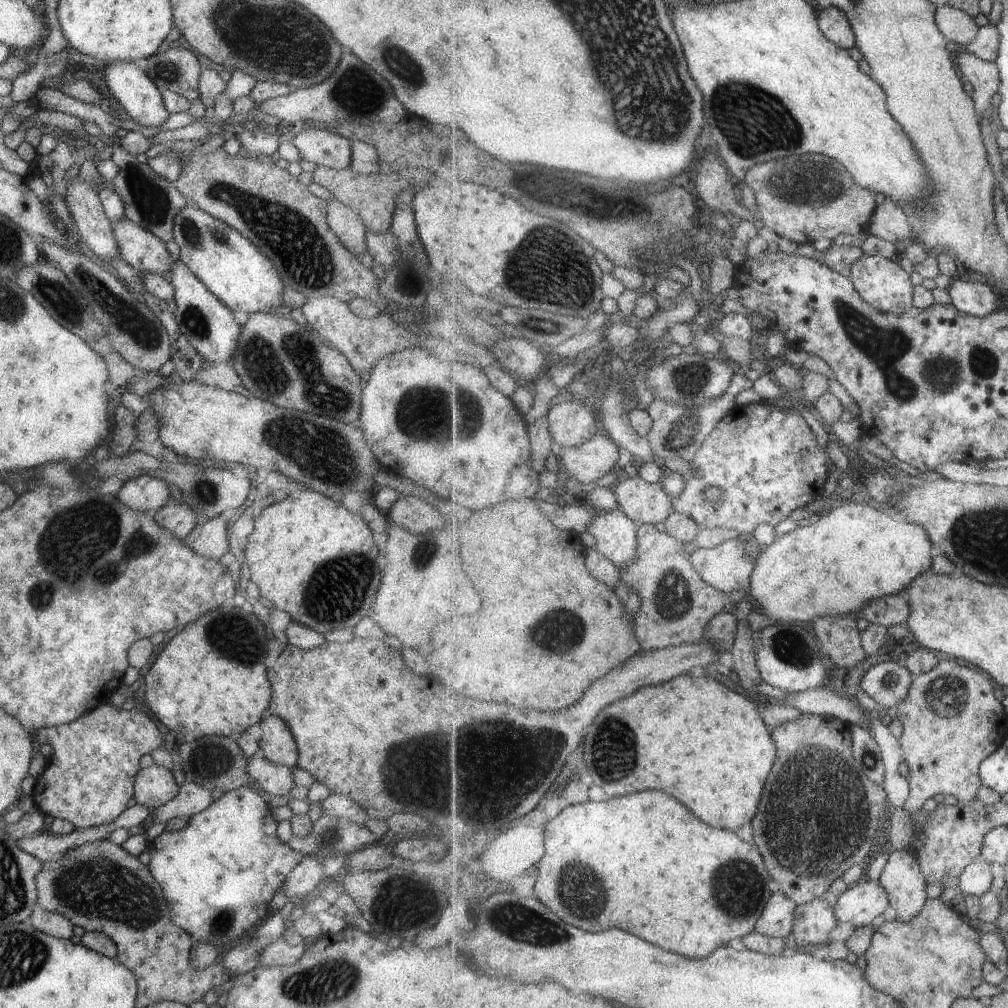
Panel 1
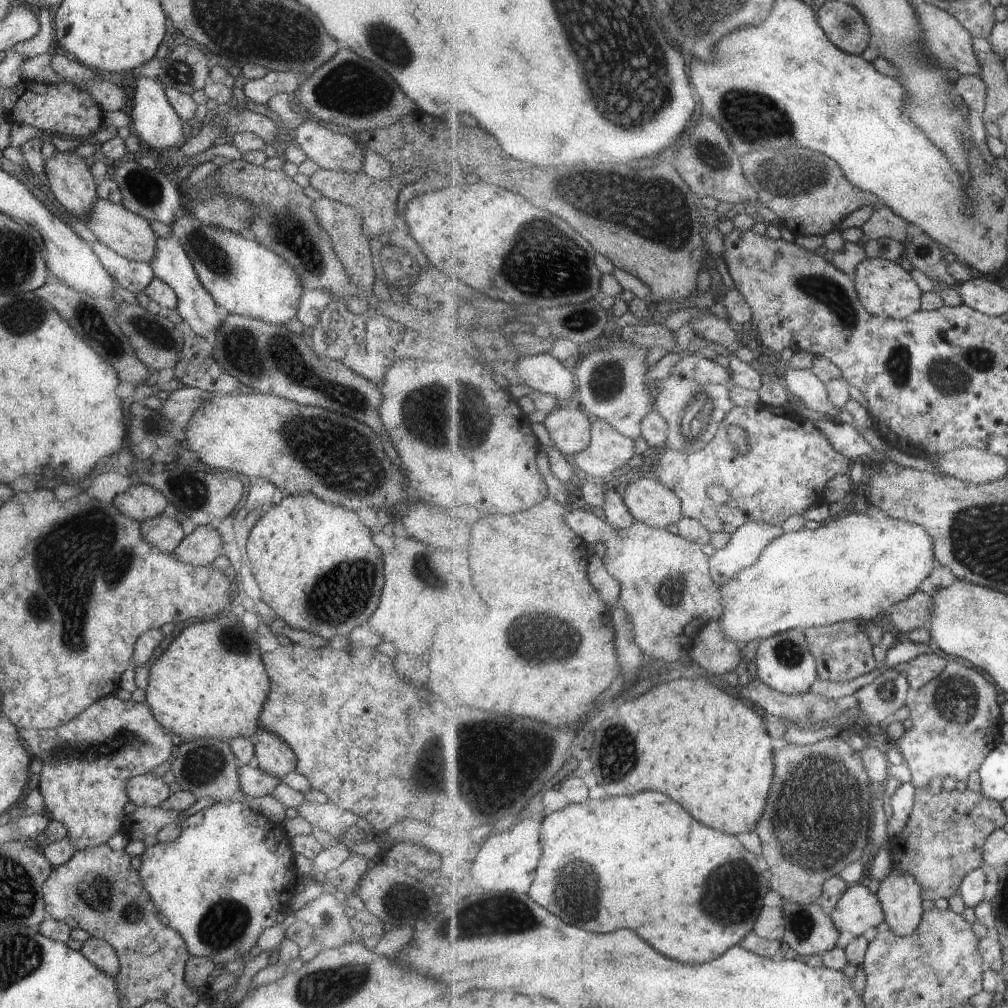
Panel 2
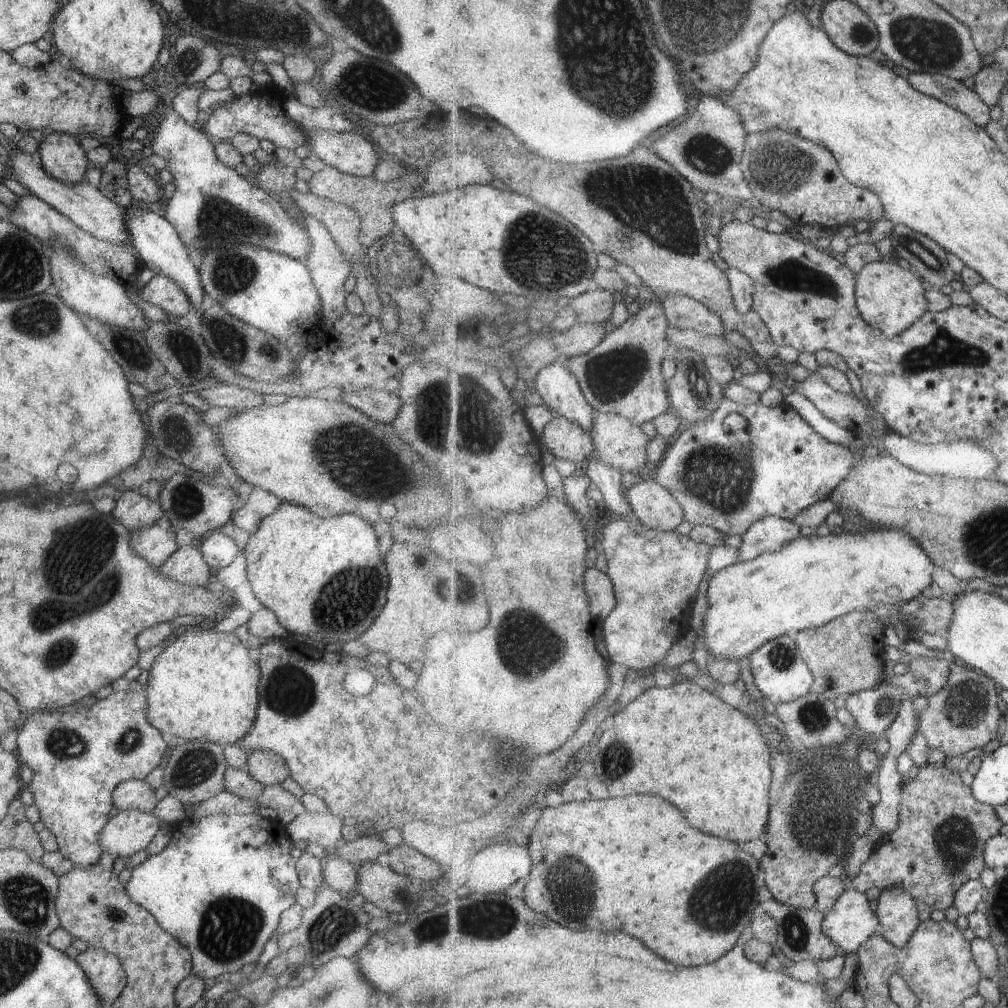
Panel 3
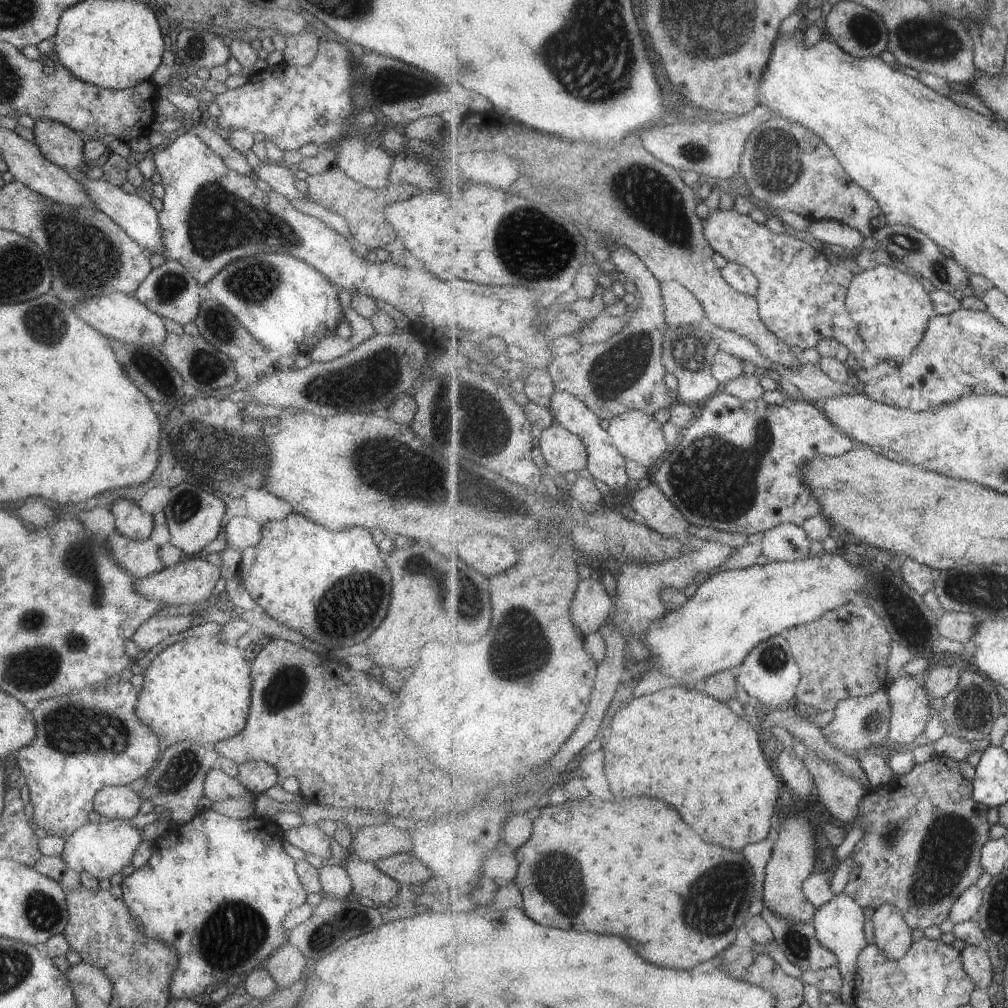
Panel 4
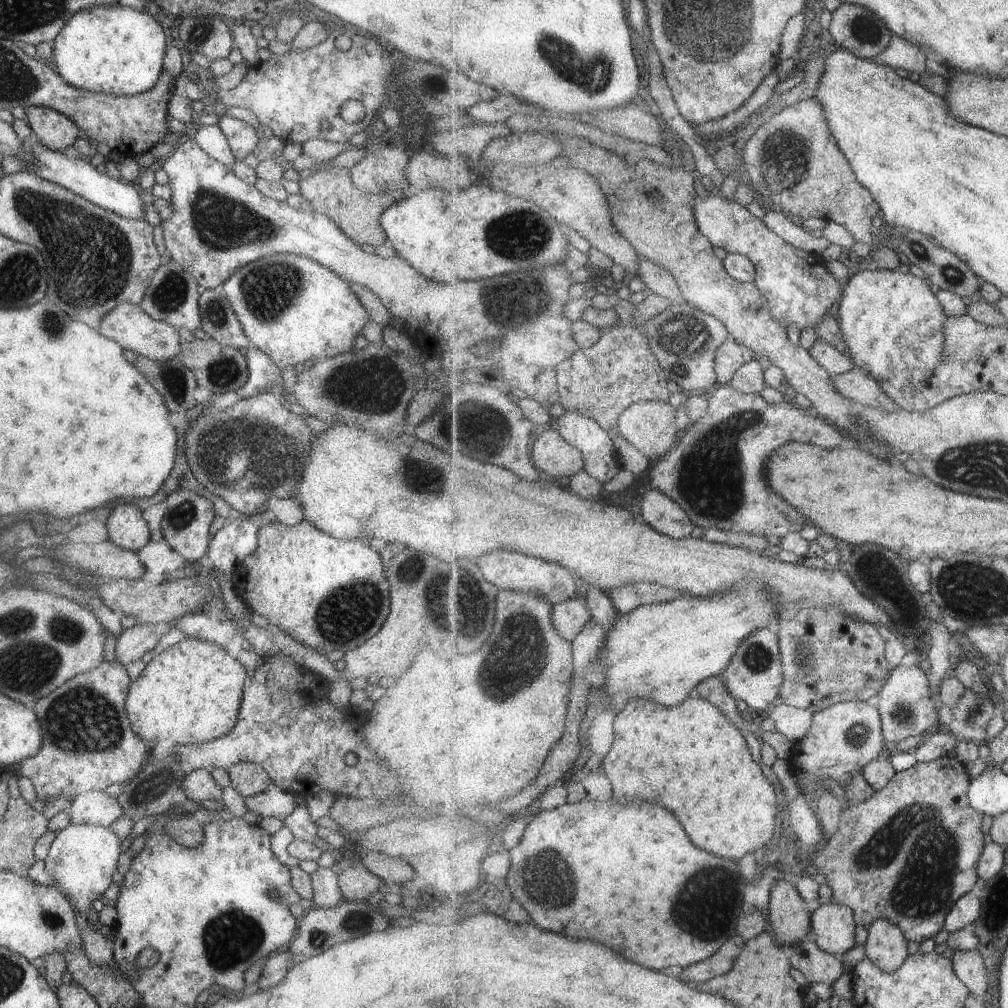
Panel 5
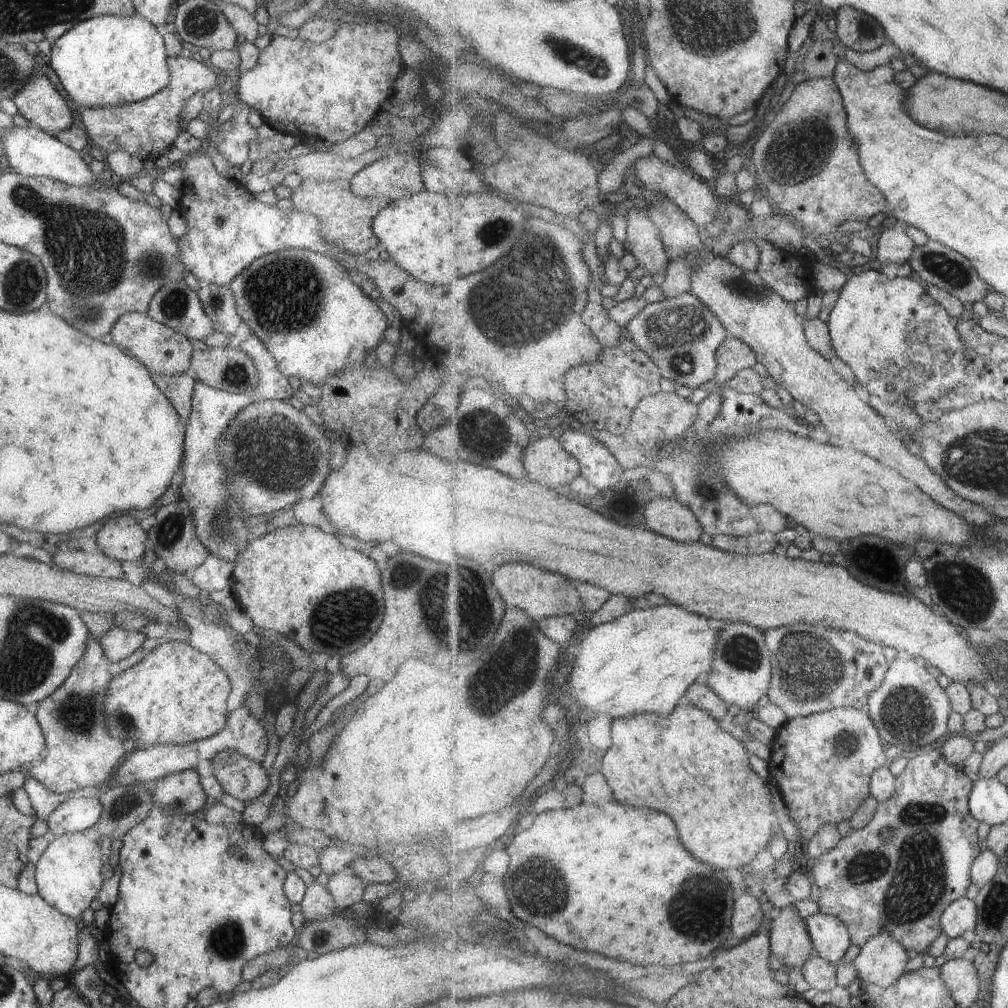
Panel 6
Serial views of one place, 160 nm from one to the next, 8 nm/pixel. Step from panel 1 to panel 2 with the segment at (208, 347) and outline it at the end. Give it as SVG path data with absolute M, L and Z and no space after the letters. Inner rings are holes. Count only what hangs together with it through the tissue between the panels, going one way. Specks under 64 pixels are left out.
M173 234L166 238L156 236L153 258L148 265L153 271L153 276L167 284L175 293L177 297L175 309L181 316L183 324L187 324L188 328L200 337L206 337L209 333L213 333L225 318L225 312L213 302L211 295L199 282L191 259L187 258L187 253L183 250L177 237Z

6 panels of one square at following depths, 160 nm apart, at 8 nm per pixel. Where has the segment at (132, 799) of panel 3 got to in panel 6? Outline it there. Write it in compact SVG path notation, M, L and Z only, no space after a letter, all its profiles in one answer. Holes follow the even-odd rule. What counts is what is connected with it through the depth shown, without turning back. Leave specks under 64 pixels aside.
M69 798L47 816L47 836L52 839L63 832L78 832L90 828L103 812L97 798Z

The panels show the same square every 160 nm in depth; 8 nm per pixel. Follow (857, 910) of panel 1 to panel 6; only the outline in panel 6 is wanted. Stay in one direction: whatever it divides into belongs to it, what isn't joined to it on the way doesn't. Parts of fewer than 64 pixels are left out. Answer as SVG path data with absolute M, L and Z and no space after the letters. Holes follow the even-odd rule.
M817 913L806 919L814 949L831 964L839 963L851 948L847 924L835 916Z

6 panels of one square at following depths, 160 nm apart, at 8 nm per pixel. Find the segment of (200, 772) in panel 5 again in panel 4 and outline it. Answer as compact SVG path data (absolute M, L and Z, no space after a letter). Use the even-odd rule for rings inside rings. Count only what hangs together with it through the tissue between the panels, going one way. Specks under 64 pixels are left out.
M217 767L211 768L204 776L202 791L211 801L222 801L249 793L236 778L231 778Z

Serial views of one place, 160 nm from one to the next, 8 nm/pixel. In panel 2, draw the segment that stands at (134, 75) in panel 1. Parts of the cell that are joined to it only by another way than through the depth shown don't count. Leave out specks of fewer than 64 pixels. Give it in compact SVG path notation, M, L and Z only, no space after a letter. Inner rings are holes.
M143 76L135 77L133 103L130 110L131 126L137 132L137 138L150 153L161 152L165 148L177 148L184 143L181 119L169 104L163 86L157 80Z

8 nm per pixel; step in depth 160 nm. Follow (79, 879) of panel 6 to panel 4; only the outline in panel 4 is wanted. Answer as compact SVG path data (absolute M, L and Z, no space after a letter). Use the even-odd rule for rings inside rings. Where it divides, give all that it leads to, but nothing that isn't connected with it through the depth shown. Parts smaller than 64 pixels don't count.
M111 819L105 824L85 821L65 838L59 857L66 865L79 873L91 875L97 882L103 878L109 879L116 872L120 872L123 866L130 864L131 856L135 852L141 838L140 830L131 828L126 820Z

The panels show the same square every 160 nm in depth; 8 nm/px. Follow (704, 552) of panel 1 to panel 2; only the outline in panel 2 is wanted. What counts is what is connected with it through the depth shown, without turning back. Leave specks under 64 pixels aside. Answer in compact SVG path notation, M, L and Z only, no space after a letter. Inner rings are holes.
M749 521L731 534L727 546L710 557L710 575L717 586L736 577L739 571L753 566L762 555L763 549L786 530L769 521Z

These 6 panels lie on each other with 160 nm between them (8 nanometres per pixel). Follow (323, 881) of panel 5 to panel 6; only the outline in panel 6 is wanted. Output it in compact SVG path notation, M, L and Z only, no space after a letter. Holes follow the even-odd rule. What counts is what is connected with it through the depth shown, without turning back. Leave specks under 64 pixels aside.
M313 880L306 886L304 896L299 902L304 921L325 920L327 916L336 912L336 905L323 884Z

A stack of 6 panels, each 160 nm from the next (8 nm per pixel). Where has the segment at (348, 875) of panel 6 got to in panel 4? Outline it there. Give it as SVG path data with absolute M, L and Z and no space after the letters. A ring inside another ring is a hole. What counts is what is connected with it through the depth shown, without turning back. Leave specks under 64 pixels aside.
M348 859L343 861L343 865L350 876L353 894L369 898L378 905L384 905L397 896L398 882L382 873L372 861Z

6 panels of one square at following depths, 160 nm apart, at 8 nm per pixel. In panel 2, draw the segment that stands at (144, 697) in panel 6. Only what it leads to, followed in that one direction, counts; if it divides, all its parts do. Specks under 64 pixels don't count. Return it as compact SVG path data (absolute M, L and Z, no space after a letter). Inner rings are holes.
M223 612L218 618L215 618L215 620L202 620L201 622L198 621L189 624L189 626L184 627L181 632L173 638L172 642L169 643L162 654L149 667L147 684L144 688L144 700L147 701L148 707L156 722L176 740L189 742L192 740L200 740L203 737L219 739L220 741L228 741L235 737L245 737L247 739L260 730L258 716L269 690L269 679L263 663L260 660L260 654L261 652L258 650L256 641L256 632L248 632L239 619L233 618L233 616L230 616L226 612Z

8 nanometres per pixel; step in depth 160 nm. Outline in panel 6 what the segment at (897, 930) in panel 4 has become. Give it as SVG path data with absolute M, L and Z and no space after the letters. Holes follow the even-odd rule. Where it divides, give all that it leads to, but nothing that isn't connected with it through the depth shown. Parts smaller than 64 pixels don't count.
M883 930L863 946L855 966L863 982L889 988L903 976L907 962L909 956L903 944L891 932Z

